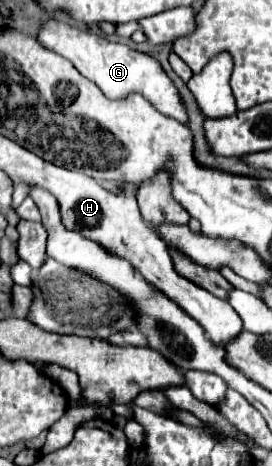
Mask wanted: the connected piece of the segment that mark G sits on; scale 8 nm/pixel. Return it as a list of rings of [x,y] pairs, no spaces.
[[[45,21],[41,23],[41,31],[37,33],[37,41],[41,45],[45,45],[47,49],[55,51],[57,55],[69,59],[75,69],[91,79],[109,99],[123,99],[129,93],[141,93],[145,99],[149,99],[157,111],[161,111],[167,117],[177,119],[179,123],[187,123],[187,115],[185,115],[185,105],[179,97],[177,87],[171,83],[171,79],[165,75],[165,71],[161,69],[159,61],[153,59],[151,55],[139,53],[123,43],[113,43],[105,37],[93,35],[89,31],[81,31],[69,23],[63,21]]]

